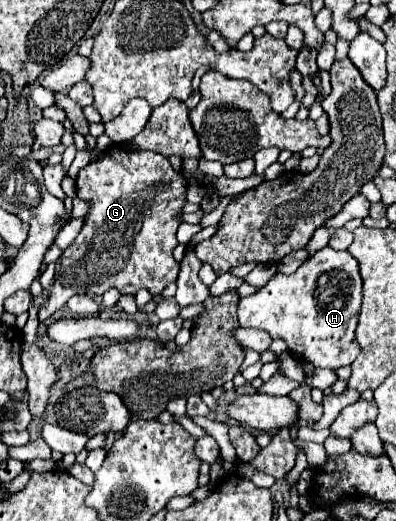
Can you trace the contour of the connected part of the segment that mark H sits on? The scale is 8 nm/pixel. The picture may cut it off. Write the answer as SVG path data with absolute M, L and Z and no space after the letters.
M326 246L312 258L308 258L294 274L286 276L282 272L276 272L262 290L258 290L248 298L242 298L238 304L238 322L240 326L262 328L272 338L286 340L288 350L298 360L310 360L318 368L336 370L340 366L350 366L360 354L360 346L354 338L360 302L362 302L362 280L358 274L356 258L346 250L340 252Z

